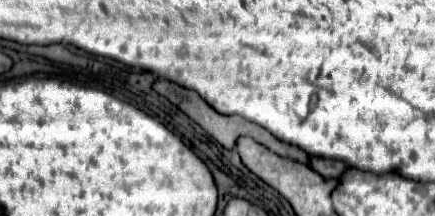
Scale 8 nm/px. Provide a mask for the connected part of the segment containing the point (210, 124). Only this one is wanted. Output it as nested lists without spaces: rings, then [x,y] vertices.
[[[157,79],[157,81],[153,83],[153,89],[155,89],[159,95],[167,97],[173,105],[177,105],[185,115],[189,115],[197,125],[201,125],[201,127],[203,127],[203,129],[205,129],[215,141],[219,141],[225,149],[233,149],[237,137],[241,137],[241,135],[249,135],[249,137],[253,137],[257,143],[261,143],[261,145],[269,147],[271,151],[275,151],[277,155],[291,157],[291,159],[297,159],[297,161],[301,161],[301,163],[309,163],[309,155],[307,155],[305,151],[301,151],[301,149],[297,149],[297,147],[293,147],[293,145],[289,145],[289,143],[279,141],[279,139],[277,139],[275,135],[271,135],[267,129],[257,127],[255,123],[249,123],[247,119],[241,119],[239,115],[221,115],[221,113],[217,113],[209,103],[205,103],[205,101],[203,101],[195,91],[191,91],[191,89],[179,87],[179,85],[175,85],[175,83],[167,81],[167,79]]]

